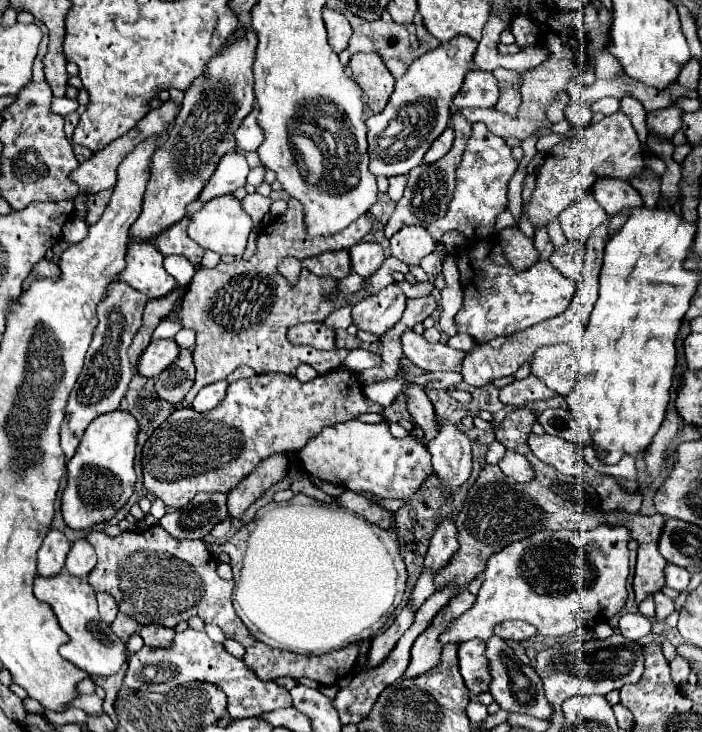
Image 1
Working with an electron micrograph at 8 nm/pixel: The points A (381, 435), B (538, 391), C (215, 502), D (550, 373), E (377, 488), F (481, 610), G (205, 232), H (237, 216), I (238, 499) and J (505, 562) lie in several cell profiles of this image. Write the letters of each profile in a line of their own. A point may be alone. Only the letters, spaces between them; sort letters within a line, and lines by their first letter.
A E
B
C
D
F J
G H
I

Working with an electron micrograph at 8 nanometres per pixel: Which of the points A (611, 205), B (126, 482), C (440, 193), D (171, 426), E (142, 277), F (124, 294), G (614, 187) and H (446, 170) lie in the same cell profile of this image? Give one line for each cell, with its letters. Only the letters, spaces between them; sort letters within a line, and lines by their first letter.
A G
B
C H
D
E
F

